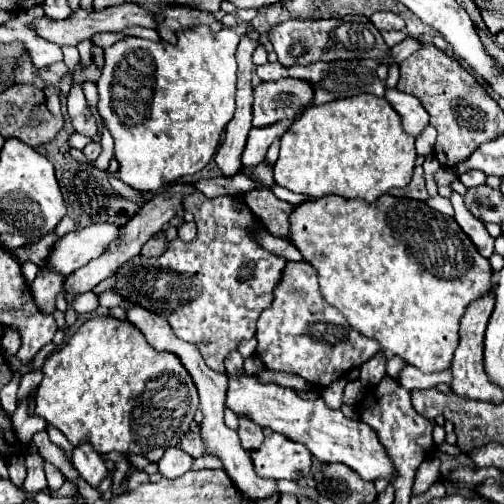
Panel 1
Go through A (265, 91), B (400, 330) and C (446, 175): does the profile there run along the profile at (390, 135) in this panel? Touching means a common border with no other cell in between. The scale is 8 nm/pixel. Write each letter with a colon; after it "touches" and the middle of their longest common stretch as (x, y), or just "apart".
A: touches (302, 111)
B: touches (350, 198)
C: apart

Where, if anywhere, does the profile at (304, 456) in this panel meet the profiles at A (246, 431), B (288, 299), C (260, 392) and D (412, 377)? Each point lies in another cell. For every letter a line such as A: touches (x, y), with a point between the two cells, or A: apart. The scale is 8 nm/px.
A: touches (258, 446)
B: apart
C: touches (295, 441)
D: apart

